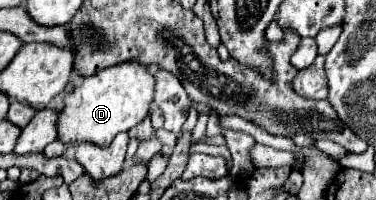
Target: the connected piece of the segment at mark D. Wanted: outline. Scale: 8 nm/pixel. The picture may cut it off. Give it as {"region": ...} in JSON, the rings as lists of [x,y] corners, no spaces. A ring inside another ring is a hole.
{"region":[[[138,61],[108,67],[100,73],[84,77],[70,95],[64,97],[64,107],[56,121],[58,139],[62,143],[92,143],[106,147],[120,131],[136,127],[150,111],[154,97],[154,77]]]}

